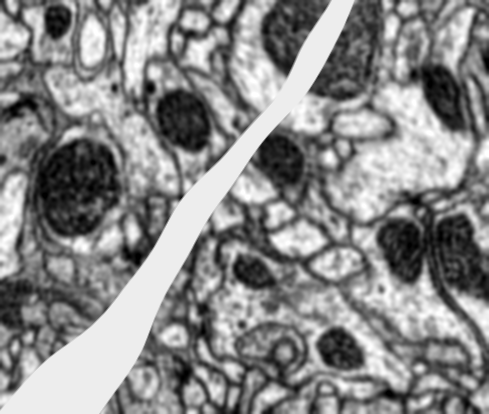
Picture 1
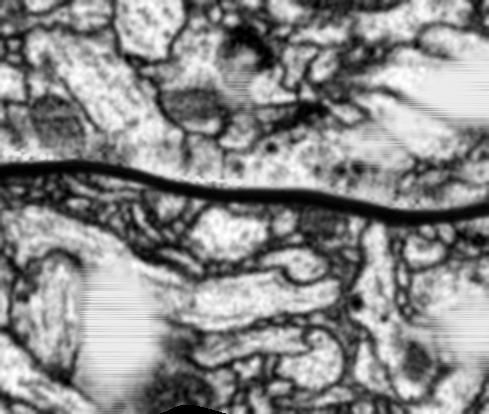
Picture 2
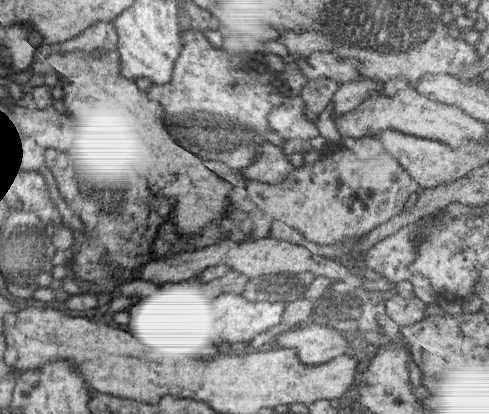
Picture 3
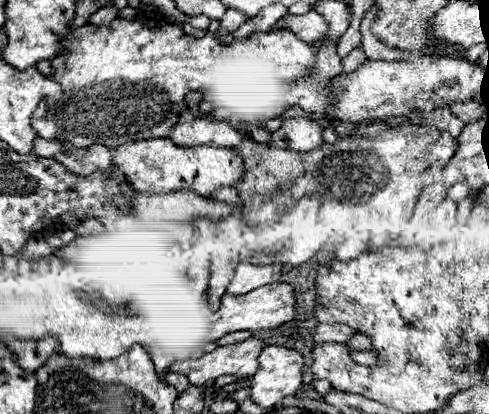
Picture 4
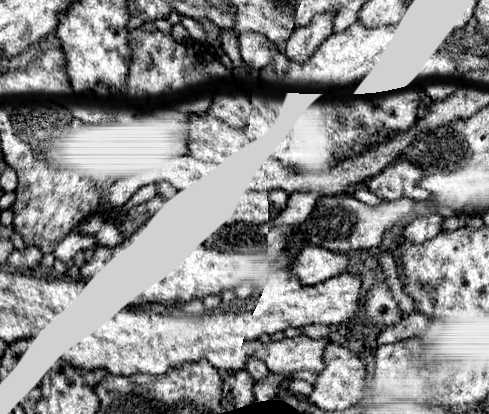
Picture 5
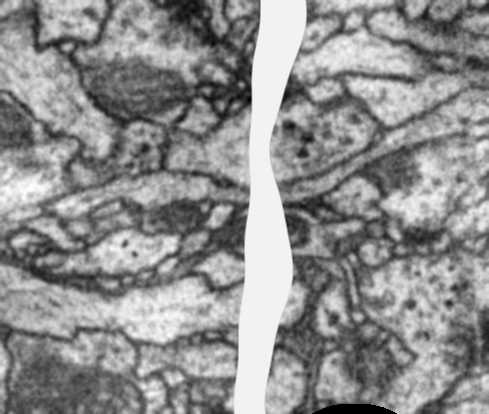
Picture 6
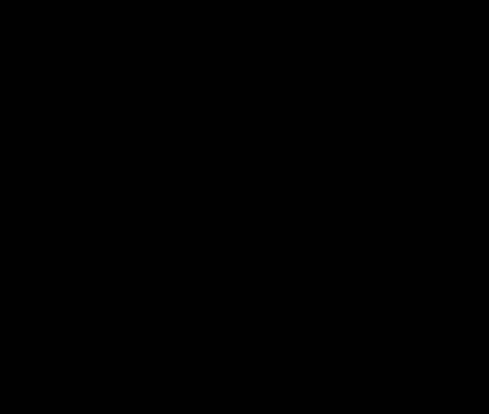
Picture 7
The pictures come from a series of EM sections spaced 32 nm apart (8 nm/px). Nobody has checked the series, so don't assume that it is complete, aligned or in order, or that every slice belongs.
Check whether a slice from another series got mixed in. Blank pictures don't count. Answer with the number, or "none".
1

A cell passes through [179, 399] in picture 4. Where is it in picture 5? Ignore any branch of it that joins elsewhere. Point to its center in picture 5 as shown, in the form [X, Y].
[263, 392]

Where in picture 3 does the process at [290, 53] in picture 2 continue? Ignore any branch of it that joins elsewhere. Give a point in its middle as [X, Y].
[317, 95]

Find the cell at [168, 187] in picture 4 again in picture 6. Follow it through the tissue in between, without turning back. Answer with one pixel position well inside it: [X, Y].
[289, 140]

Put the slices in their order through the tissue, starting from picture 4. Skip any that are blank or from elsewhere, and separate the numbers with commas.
4, 5, 6, 3, 2

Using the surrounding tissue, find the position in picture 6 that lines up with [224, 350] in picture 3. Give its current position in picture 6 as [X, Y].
[126, 282]

